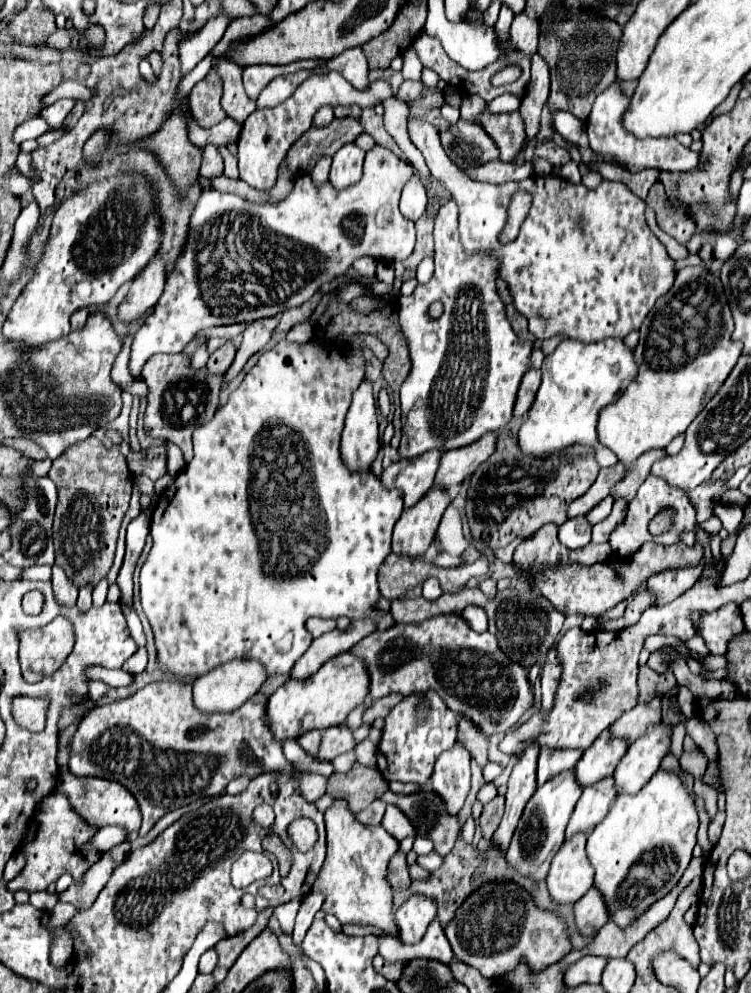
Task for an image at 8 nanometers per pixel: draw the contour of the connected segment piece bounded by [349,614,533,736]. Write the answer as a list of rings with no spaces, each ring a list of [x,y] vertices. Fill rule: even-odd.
[[[443,614],[429,618],[419,624],[393,624],[389,630],[371,634],[363,638],[355,648],[349,650],[355,656],[361,656],[367,662],[371,674],[369,696],[373,700],[399,692],[403,696],[425,696],[427,690],[435,690],[443,702],[447,702],[449,710],[457,716],[473,722],[485,736],[503,734],[513,728],[519,718],[533,706],[533,686],[527,676],[527,668],[519,662],[513,662],[497,644],[497,638],[489,632],[477,634],[469,628],[469,624],[457,614]]]

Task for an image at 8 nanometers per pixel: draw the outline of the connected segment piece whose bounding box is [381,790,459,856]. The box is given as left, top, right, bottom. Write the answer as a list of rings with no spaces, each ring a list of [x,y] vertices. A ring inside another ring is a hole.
[[[387,790],[381,796],[381,800],[401,808],[405,816],[413,822],[417,834],[433,840],[437,854],[447,856],[451,852],[459,834],[459,822],[457,818],[449,818],[445,814],[445,806],[441,798],[437,798],[437,794],[421,792],[421,794],[403,796]]]

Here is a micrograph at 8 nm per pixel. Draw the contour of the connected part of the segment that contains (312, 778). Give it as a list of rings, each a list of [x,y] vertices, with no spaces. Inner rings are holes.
[[[297,774],[297,784],[307,802],[315,802],[325,794],[327,778],[321,774]]]

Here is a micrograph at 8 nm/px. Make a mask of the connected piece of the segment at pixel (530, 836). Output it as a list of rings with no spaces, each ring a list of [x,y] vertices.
[[[567,770],[557,774],[553,780],[547,780],[543,786],[539,786],[535,790],[535,794],[531,796],[531,800],[527,802],[521,822],[517,824],[517,830],[511,838],[509,850],[507,850],[507,862],[519,870],[523,876],[531,876],[537,882],[545,880],[551,860],[557,854],[557,850],[561,848],[561,844],[565,842],[565,828],[567,822],[573,814],[573,808],[581,796],[583,788],[575,778],[575,770]]]

